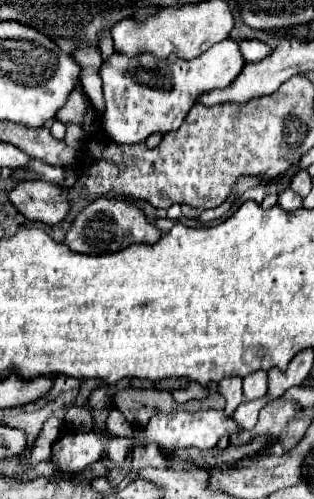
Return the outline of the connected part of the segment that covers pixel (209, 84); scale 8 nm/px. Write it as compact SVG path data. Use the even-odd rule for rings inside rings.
M227 38L225 42L217 42L199 58L181 60L177 56L169 56L165 60L155 58L153 54L139 54L135 58L127 58L125 54L113 52L109 60L105 60L99 68L99 76L103 80L103 96L105 96L105 116L103 128L111 140L119 144L137 144L143 142L151 134L167 134L179 130L187 112L195 104L197 96L209 90L221 90L237 78L243 68L243 58L239 54L239 46L235 40ZM145 68L155 72L163 84L145 86L135 78L135 70Z

